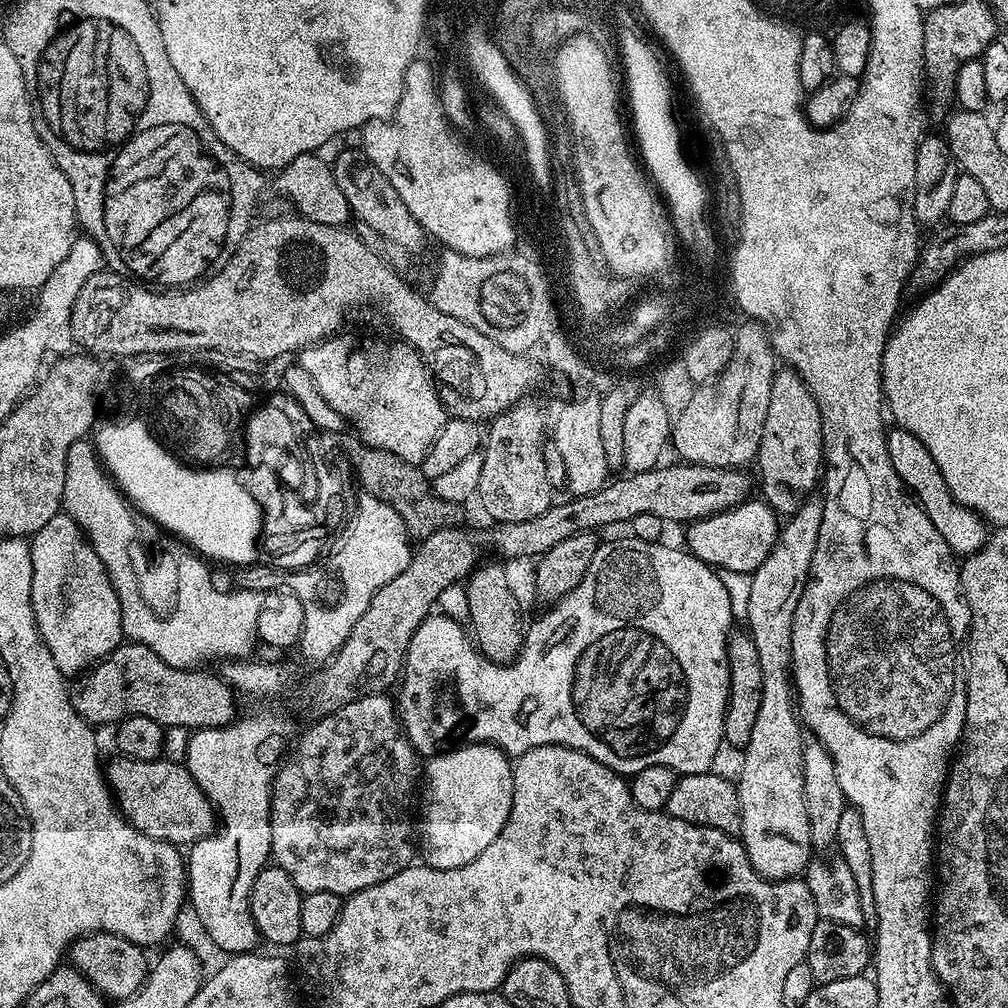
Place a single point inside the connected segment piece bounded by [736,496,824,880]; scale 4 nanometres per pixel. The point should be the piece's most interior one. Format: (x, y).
(775, 831)

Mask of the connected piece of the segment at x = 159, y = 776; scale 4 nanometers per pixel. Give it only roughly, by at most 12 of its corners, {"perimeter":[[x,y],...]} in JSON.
{"perimeter":[[116,758],[106,779],[142,834],[191,846],[218,813],[183,763]]}

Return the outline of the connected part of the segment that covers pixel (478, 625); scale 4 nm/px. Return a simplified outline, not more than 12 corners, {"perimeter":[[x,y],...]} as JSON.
{"perimeter":[[481,563],[464,588],[471,635],[496,664],[524,648],[526,619],[505,565]]}

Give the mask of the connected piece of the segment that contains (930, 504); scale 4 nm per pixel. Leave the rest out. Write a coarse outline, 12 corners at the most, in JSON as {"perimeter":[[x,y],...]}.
{"perimeter":[[910,430],[886,435],[898,478],[960,558],[988,541]]}

